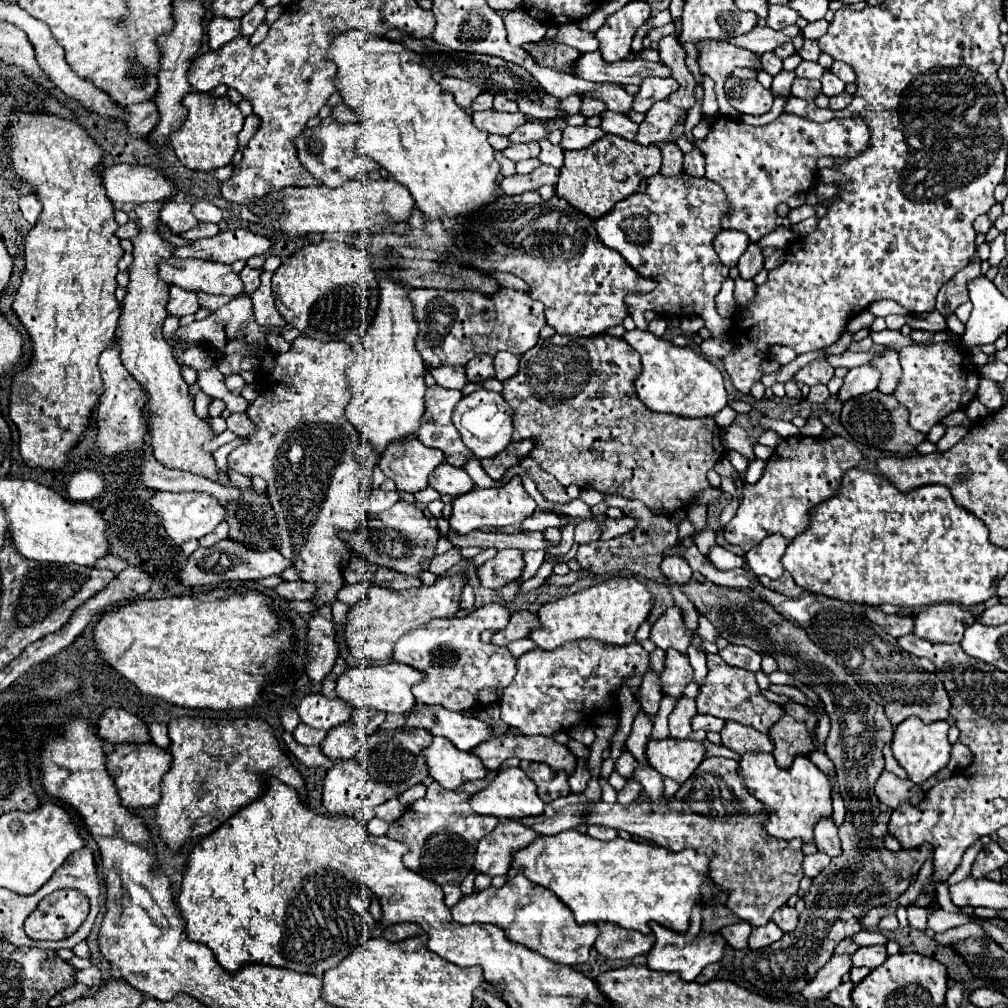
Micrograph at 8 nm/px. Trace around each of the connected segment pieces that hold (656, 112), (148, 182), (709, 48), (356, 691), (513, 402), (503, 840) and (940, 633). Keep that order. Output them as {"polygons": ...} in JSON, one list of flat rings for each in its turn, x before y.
{"polygons":[[[656,102,648,114,646,120,640,124,636,142,640,142,642,146,650,146,650,144,662,144,664,140,678,140,678,134,674,134,674,126,682,124,686,120,686,112,682,108,676,108,670,102]],[[114,164,102,170,100,176,106,188,106,196,116,208,126,202,162,202,178,190,178,186,168,180,160,170,138,164]],[[706,40,706,42,700,42,698,64,700,64,700,70,716,82,714,90,716,90,716,100,721,114,731,118,741,118,742,115,730,106,726,98,724,89,726,78,734,68,760,70,760,56,744,48,732,46,728,42]],[[380,664,380,666,360,666,348,668,336,678,336,694,352,708,368,708,380,712,396,712,406,714,412,710,414,696,412,686,422,680,422,672,406,666,406,664]],[[554,334,548,340,538,340,538,344,528,350,524,356,520,356,520,370,516,376,512,376,512,380,504,382,504,400,508,400,508,404,512,406,514,412,514,440,524,440,530,438,534,440,536,448,530,452,530,456,546,470,550,472,562,486,570,486,570,484,578,484,582,490,598,490,602,494,618,494,630,500,640,500,644,502,654,514,672,514,676,508,688,506,694,500,694,494,700,490,710,488,708,480,706,480,706,472,720,460,720,456,724,456,724,446,720,442,722,430,716,426,714,418,704,418,704,420,684,420,680,416,672,416,672,414,658,414,658,412,650,412,648,408,644,408,642,400,636,396,636,376,642,372,642,364,640,364,640,354,626,344,622,338,612,338,606,334,600,336,590,336,588,340,580,338,580,336,558,336]],[[503,820,478,842,474,870,478,874,502,876,508,872,512,862,512,852,528,846,538,834,521,822]],[[934,604,916,616,914,634,930,642,954,644,962,640,964,630,974,622,976,618,968,608,956,604]]]}

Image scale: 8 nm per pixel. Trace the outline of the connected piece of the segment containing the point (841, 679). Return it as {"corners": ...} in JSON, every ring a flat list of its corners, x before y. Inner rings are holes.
{"corners":[[702,574,696,586,702,586,702,596,688,594,688,598,698,600,692,604,716,626,722,638,726,638,730,644,748,646,758,654,770,654,782,672,792,674,798,682,812,686,812,690,824,702,830,718,830,734,824,742,824,754,828,754,828,758,836,764,840,796,848,810,848,816,838,830,842,840,842,856,832,858,830,866,812,880,810,892,806,894,806,910,800,914,796,930,784,934,782,940,772,946,750,950,742,960,744,976,756,988,756,992,770,1000,784,1000,786,996,798,994,816,976,816,972,832,958,840,940,864,930,860,922,864,912,872,910,874,906,888,904,906,892,912,872,918,872,928,856,932,858,932,846,922,844,912,850,890,852,882,844,890,820,890,808,878,804,874,786,884,770,882,748,892,740,894,732,884,708,874,702,858,684,848,682,844,668,836,664,834,658,826,656,816,644,812,644,800,626,794,626,790,620,782,618,772,606,752,600,750,596,736,590,718,588],[874,884,880,884,878,896,868,900,868,904,856,904,856,896]]}

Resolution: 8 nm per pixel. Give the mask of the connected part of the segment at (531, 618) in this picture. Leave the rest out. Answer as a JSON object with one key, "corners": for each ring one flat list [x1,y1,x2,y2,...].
{"corners":[[522,610,522,612,514,612,508,626,498,630,494,636,492,636,492,642,498,644,498,646,506,646,514,640,520,640,520,638,526,638,532,628,538,628,540,626,540,620,536,614,528,612,528,610]]}

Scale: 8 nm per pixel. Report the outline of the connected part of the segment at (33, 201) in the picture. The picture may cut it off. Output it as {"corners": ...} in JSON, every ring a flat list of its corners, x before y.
{"corners":[[26,194,26,196,20,198,20,210,22,210,24,218,26,218,30,224,34,224,34,222,38,220,40,212,42,212,42,204,40,204,40,200,36,198,36,194]]}

